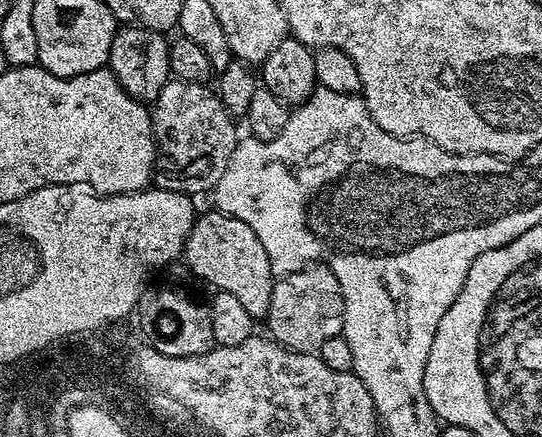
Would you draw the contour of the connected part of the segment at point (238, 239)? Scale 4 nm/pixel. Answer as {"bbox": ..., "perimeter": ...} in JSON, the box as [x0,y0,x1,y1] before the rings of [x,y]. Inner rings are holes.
{"bbox":[182,208,274,319],"perimeter":[[[215,208],[209,210],[209,214],[201,213],[193,224],[182,251],[183,261],[188,261],[189,268],[201,274],[212,288],[230,292],[230,296],[238,299],[246,312],[250,312],[252,319],[267,319],[274,275],[262,240],[258,240],[250,224],[242,224],[242,220],[222,214]]]}

